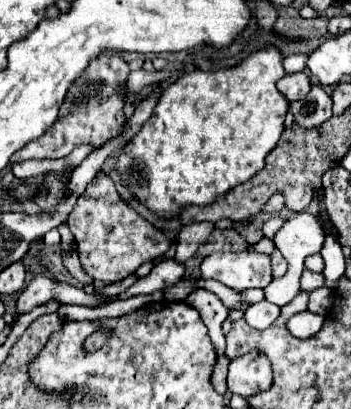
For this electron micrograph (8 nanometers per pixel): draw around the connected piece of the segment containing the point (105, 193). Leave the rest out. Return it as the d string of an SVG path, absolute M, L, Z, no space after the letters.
M110 176L94 178L68 214L68 226L78 242L80 262L92 280L114 284L136 272L144 262L167 252L170 239L160 230L142 220L134 208L120 198Z

